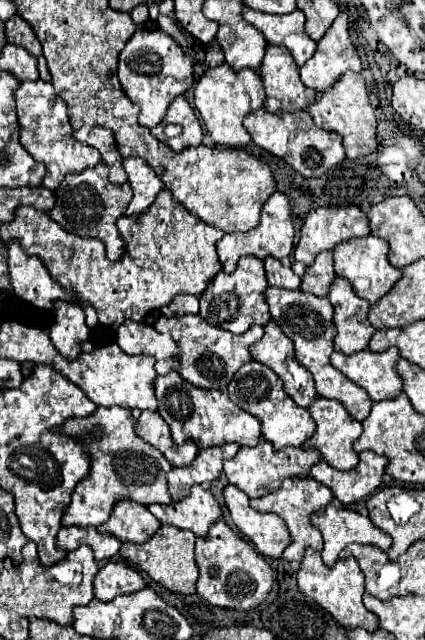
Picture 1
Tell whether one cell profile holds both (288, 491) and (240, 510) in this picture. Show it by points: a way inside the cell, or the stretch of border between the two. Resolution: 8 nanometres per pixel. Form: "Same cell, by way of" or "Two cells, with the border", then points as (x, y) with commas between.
Two cells, with the border (249, 498), (252, 509), (260, 513), (275, 513), (286, 524), (290, 532), (291, 541), (282, 553), (281, 558)

